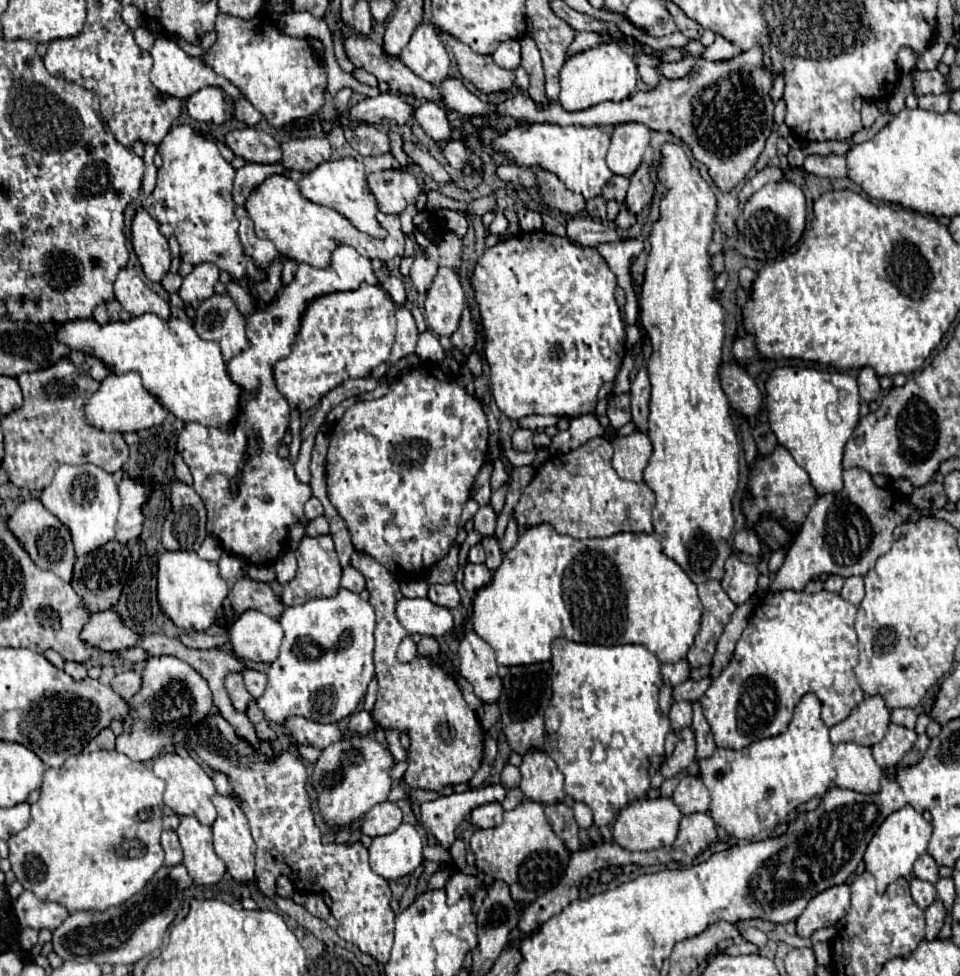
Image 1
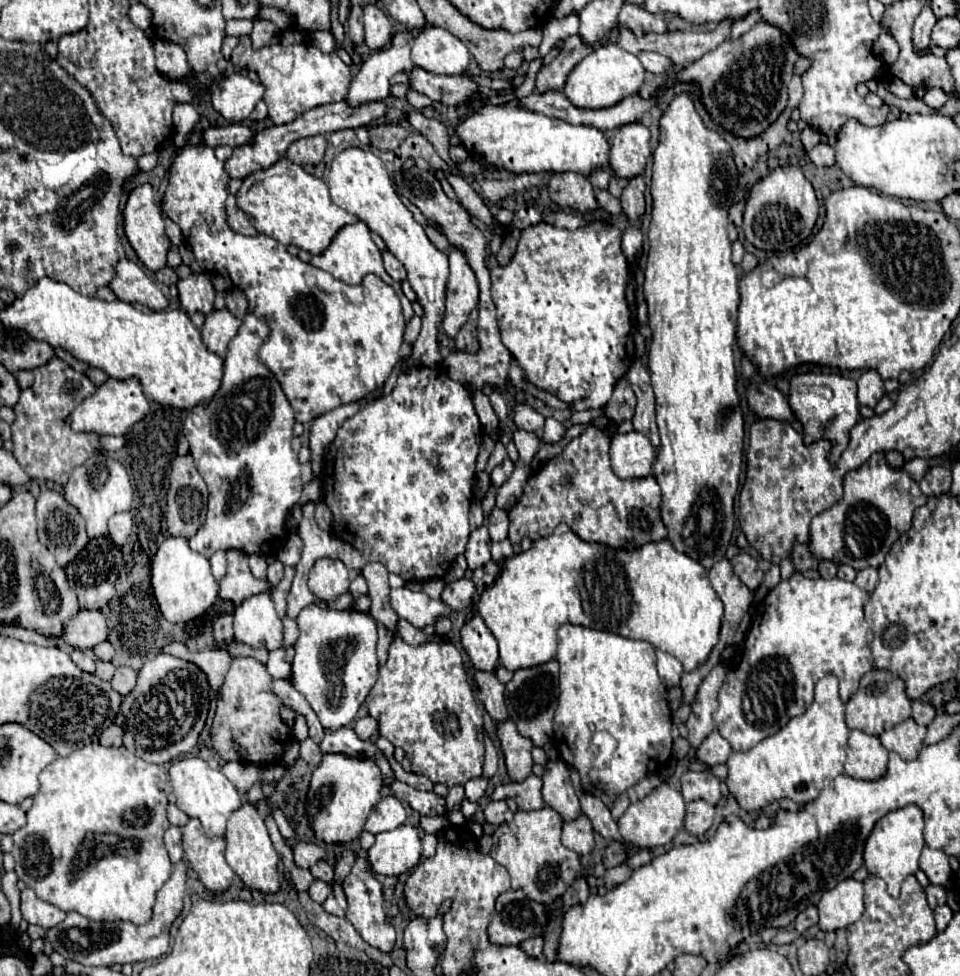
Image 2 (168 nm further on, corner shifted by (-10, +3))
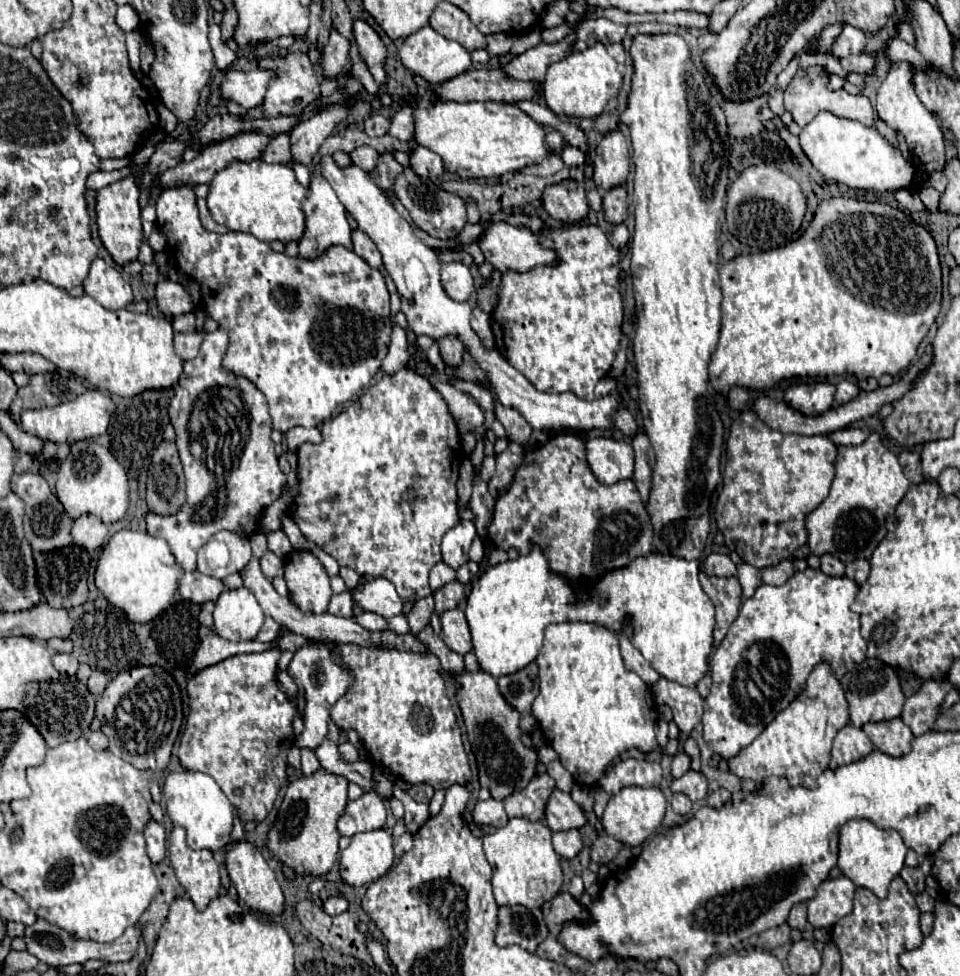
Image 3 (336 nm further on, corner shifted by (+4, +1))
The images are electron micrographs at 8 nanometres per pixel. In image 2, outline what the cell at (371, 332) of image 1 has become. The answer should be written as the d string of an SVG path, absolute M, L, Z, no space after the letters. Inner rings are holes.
M186 145L170 167L168 189L164 195L162 213L180 225L182 235L196 255L200 267L222 277L230 277L248 299L248 313L266 321L270 327L268 339L260 345L260 361L274 373L284 395L288 397L296 421L310 423L312 419L340 407L364 399L368 393L384 385L392 373L404 335L404 317L396 291L384 283L378 275L366 275L360 285L348 285L334 279L330 273L300 261L290 255L286 247L266 235L246 237L226 227L226 187L230 177L224 171L224 163L216 159L214 149L206 145Z

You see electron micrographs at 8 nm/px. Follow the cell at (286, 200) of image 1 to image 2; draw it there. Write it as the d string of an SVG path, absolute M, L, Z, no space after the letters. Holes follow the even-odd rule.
M286 157L268 169L260 169L244 177L242 187L236 193L236 205L250 217L250 223L258 233L268 235L282 245L296 245L312 255L320 255L330 245L338 227L354 223L356 219L356 215L332 203L328 185L322 179L306 173L300 165L290 163Z

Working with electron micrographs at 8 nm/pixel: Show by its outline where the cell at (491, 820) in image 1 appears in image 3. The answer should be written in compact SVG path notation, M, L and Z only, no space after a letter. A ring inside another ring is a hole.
M488 799L488 801L478 801L472 817L478 825L492 825L492 827L504 827L508 823L508 815L504 811L502 801Z

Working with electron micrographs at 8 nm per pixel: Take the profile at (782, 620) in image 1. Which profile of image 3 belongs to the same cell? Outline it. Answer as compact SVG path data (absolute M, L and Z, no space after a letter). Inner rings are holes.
M816 569L794 573L784 585L760 585L756 593L744 601L738 619L728 629L724 641L712 655L712 687L704 699L704 741L724 759L734 757L740 749L750 745L774 717L786 709L802 691L810 671L818 663L828 663L836 679L852 671L866 659L866 641L860 635L858 615L850 611L858 593L858 585L848 577L830 577Z

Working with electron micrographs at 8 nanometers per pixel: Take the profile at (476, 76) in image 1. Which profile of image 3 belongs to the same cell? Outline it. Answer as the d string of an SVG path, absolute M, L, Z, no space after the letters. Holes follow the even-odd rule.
M438 3L436 11L430 15L430 27L442 37L458 41L466 51L486 49L488 45L486 35L482 35L476 25L472 25L470 17L452 3Z

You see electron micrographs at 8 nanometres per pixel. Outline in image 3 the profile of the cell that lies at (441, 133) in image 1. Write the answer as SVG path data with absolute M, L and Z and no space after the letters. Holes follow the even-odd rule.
M362 19L354 21L354 37L356 37L356 43L358 43L358 51L360 51L362 59L366 61L368 71L372 73L374 81L378 85L384 85L386 83L386 75L384 75L382 63L384 63L384 57L386 57L386 47L384 47L382 39Z

